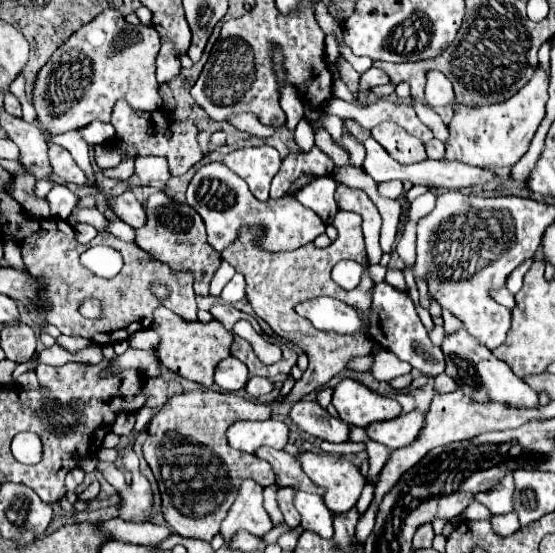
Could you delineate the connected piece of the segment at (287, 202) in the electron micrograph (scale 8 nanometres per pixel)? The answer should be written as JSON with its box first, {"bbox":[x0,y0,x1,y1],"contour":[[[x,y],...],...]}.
{"bbox":[187,163,325,253],"contour":[[[207,163],[197,169],[187,189],[187,205],[193,205],[193,209],[203,217],[209,243],[219,253],[237,239],[239,229],[245,225],[259,225],[267,229],[275,227],[275,251],[287,251],[287,245],[305,245],[317,235],[325,233],[323,219],[309,207],[303,207],[289,195],[269,201],[255,199],[247,183],[223,163]]]}

